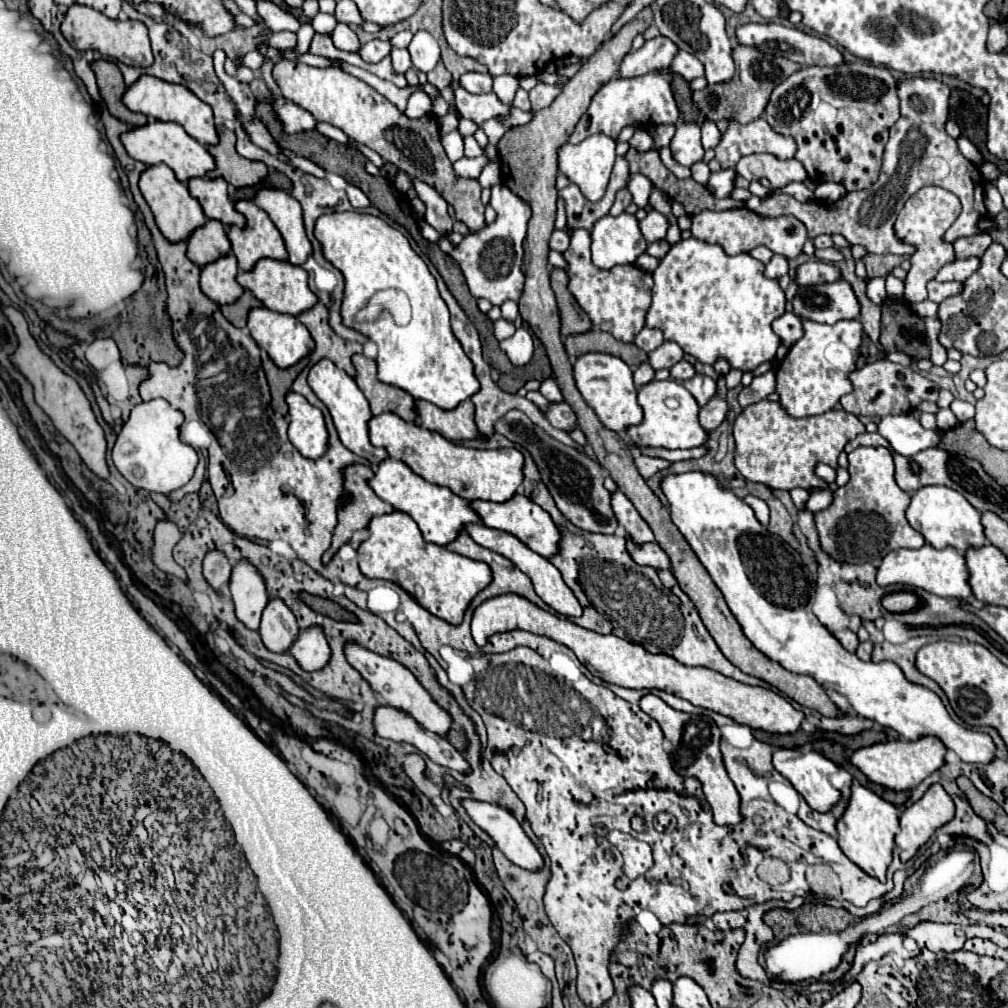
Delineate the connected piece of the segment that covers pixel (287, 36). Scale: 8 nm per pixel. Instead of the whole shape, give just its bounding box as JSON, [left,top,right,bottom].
[269,31,297,49]

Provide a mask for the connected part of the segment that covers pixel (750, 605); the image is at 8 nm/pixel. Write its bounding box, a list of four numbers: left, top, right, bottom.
[661,471,997,763]

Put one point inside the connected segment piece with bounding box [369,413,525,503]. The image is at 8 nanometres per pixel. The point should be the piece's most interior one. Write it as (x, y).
(495, 475)

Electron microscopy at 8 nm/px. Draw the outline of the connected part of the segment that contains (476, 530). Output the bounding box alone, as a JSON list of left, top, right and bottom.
[465,523,581,617]

